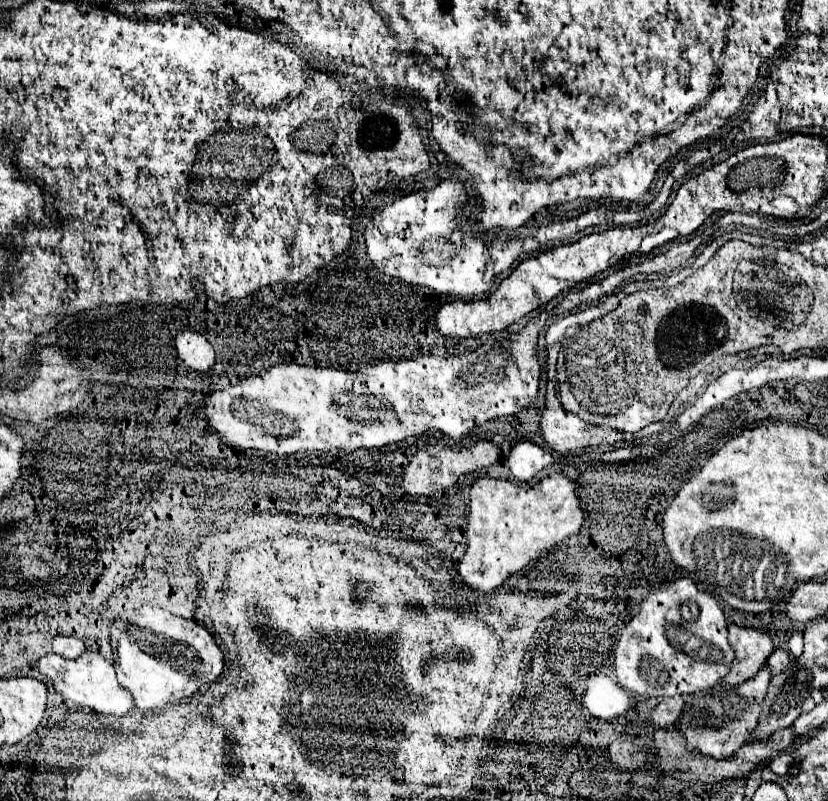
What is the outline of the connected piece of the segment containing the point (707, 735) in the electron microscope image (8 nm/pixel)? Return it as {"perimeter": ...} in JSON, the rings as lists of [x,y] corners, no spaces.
{"perimeter":[[[761,668],[751,680],[739,684],[739,686],[727,686],[727,684],[715,684],[707,690],[697,690],[695,694],[683,696],[685,708],[675,722],[675,730],[681,738],[687,742],[689,754],[701,754],[711,758],[725,758],[731,756],[735,750],[739,750],[749,740],[749,730],[757,726],[759,718],[759,704],[765,698],[767,686],[771,680],[771,670]]]}

